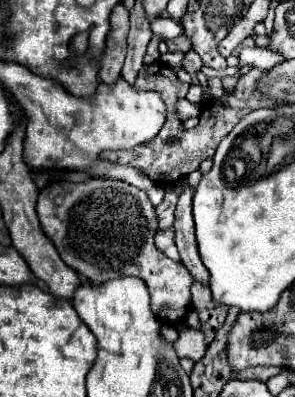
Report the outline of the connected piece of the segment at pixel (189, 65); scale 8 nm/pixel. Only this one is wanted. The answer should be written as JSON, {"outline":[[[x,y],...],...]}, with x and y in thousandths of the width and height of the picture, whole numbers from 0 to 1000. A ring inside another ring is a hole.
{"outline":[[[647,126],[624,139],[617,169],[637,184],[644,184],[644,189],[651,191],[651,209],[661,214],[678,214],[664,194],[664,181],[675,179],[685,166],[688,156],[678,141],[658,126]]]}

